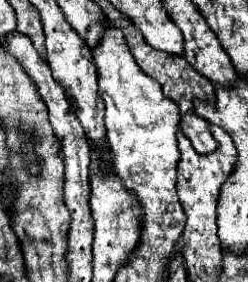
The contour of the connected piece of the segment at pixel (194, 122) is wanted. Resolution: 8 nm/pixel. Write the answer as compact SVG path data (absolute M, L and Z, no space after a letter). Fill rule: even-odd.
M195 111L183 113L181 121L179 121L179 127L189 137L191 145L193 145L193 149L197 153L209 153L209 151L213 151L217 147L215 139L211 137L207 121L203 121Z

